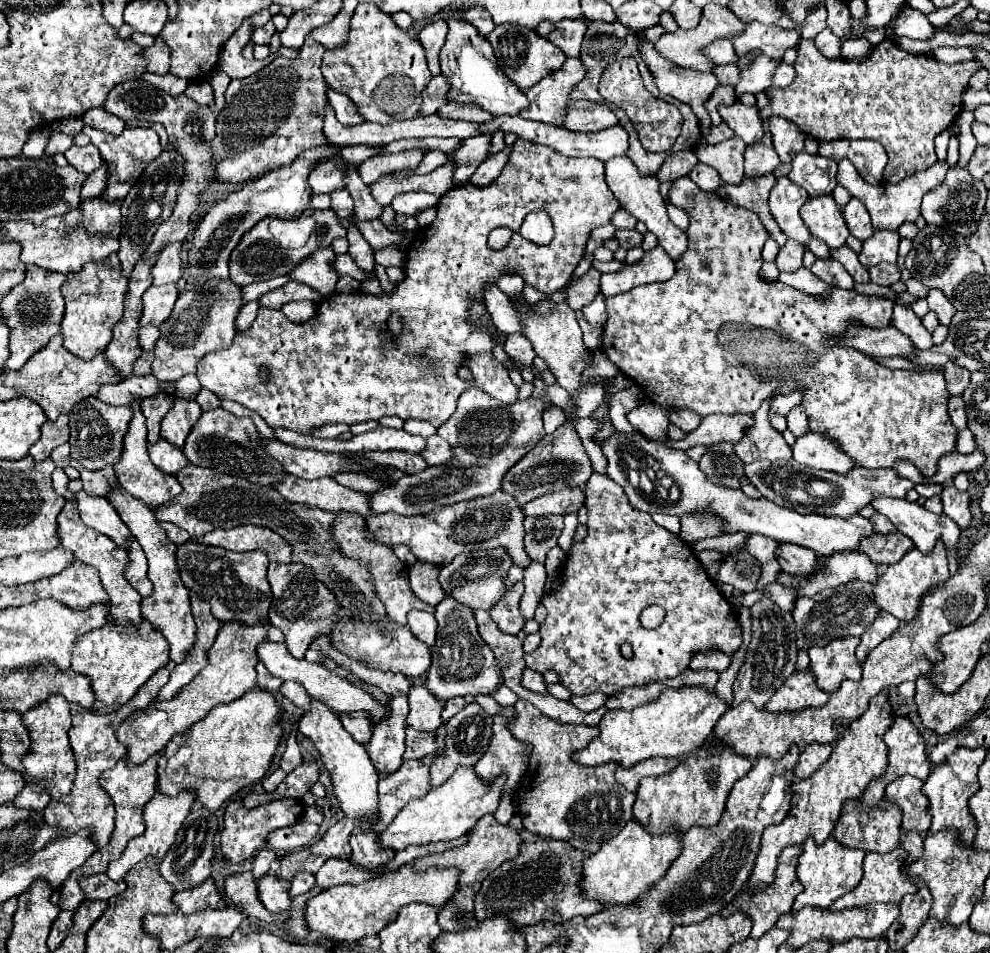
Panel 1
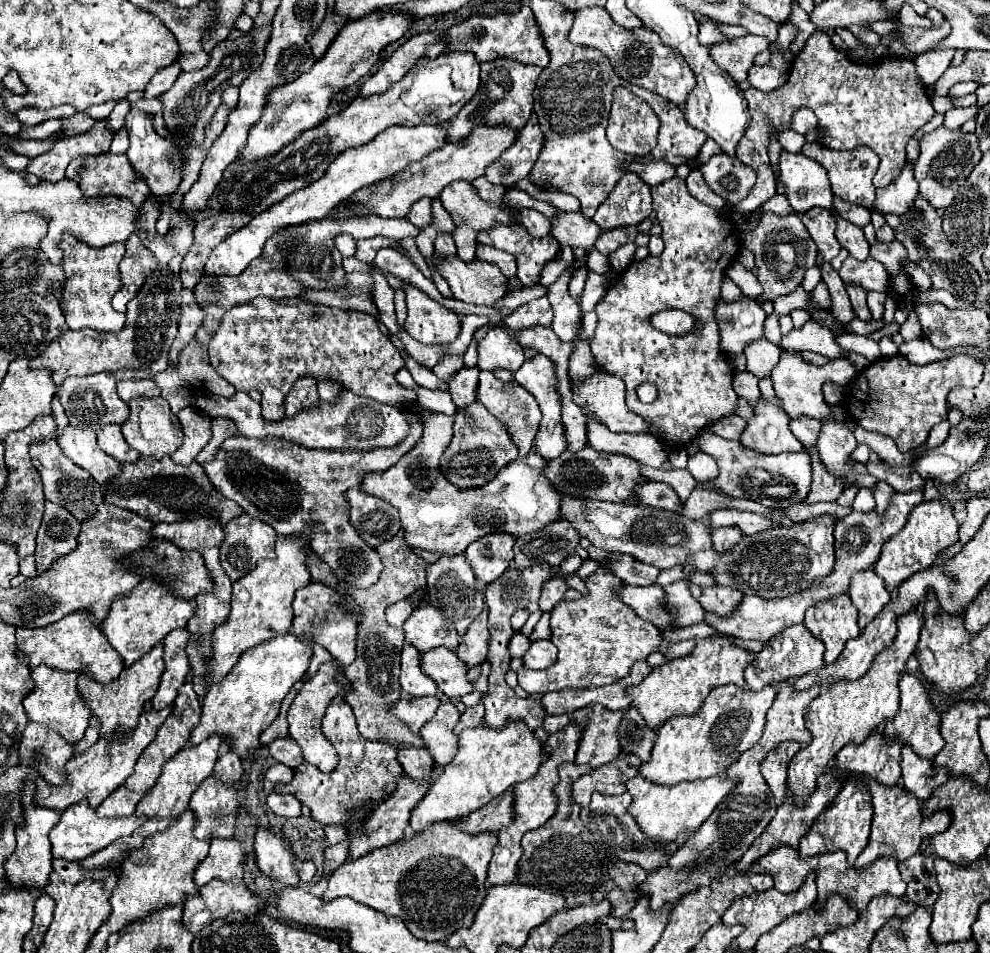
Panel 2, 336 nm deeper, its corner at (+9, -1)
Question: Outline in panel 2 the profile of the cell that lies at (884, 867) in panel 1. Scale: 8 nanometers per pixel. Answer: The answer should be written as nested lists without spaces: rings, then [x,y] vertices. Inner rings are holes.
[[[870,782],[870,794],[872,794],[872,806],[874,806],[872,832],[870,832],[868,846],[856,858],[856,864],[854,864],[856,870],[868,868],[878,858],[894,858],[896,862],[904,862],[916,854],[924,838],[940,834],[950,824],[950,820],[946,820],[946,814],[934,814],[934,818],[924,818],[918,798],[914,798],[910,792],[904,792],[900,786],[888,788],[888,786],[878,786],[878,782]]]

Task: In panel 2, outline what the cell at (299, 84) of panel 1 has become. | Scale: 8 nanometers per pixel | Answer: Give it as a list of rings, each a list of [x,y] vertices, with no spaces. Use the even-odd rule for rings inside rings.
[[[198,52],[198,54],[180,54],[178,64],[182,66],[182,70],[200,70],[208,60],[210,60],[210,54],[206,54],[206,52]]]

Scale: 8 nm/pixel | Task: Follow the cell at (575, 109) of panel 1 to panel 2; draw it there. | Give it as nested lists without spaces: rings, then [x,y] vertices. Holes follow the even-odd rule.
[[[532,114],[530,122],[520,130],[518,142],[514,142],[514,146],[510,146],[510,150],[506,150],[502,158],[498,158],[498,162],[492,162],[486,168],[484,176],[494,184],[516,184],[520,178],[528,176],[542,150],[544,138],[546,136],[542,134],[540,120],[536,114]]]

